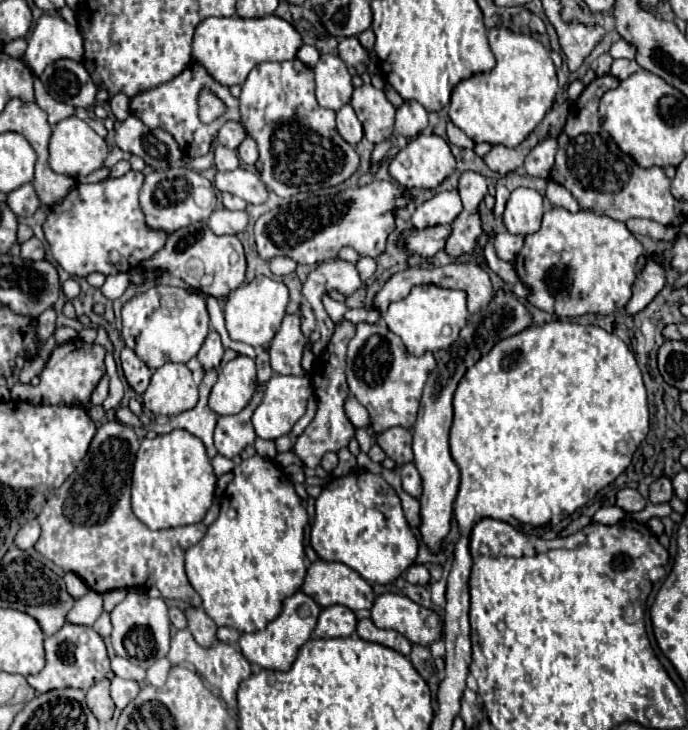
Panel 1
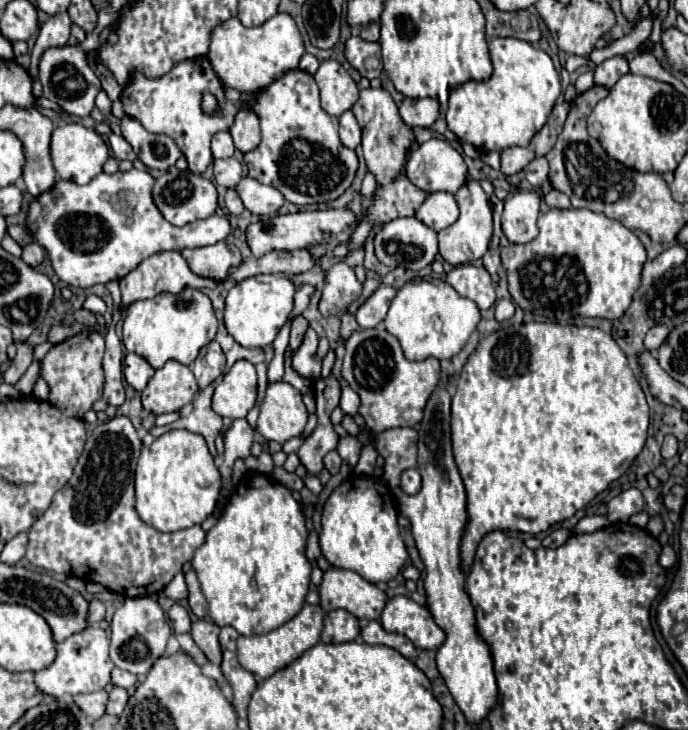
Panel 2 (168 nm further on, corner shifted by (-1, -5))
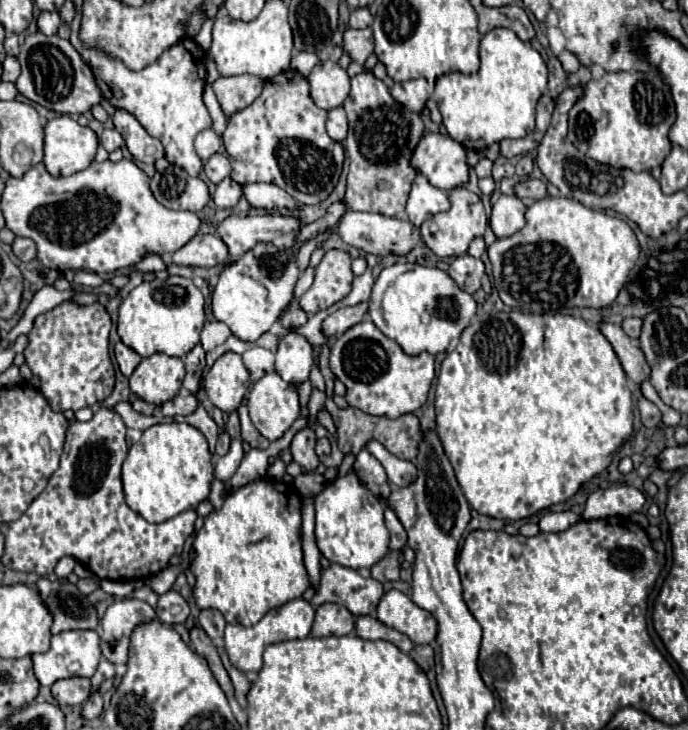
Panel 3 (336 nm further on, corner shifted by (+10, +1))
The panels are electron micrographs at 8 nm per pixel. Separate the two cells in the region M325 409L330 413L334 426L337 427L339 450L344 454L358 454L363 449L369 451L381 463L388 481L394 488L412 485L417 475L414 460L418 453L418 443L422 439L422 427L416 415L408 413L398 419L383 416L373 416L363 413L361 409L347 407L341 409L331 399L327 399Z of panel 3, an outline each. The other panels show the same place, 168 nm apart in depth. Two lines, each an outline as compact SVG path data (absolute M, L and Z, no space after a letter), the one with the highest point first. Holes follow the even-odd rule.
M327 399L325 409L330 413L334 426L337 427L337 438L339 450L344 454L358 454L366 449L369 441L379 441L389 453L400 459L414 462L418 453L418 443L422 439L422 427L416 415L408 413L401 415L398 419L389 419L383 416L373 416L363 413L361 409L347 407L341 409L331 399Z
M376 440L367 443L366 451L369 451L381 463L388 481L394 488L407 487L415 481L417 469L414 462L394 456Z

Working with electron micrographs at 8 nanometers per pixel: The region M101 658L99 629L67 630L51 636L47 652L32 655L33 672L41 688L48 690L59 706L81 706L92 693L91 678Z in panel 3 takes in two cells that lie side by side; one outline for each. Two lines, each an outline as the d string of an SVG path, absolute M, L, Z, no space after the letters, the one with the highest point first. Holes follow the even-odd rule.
M99 629L67 630L51 636L49 650L32 655L33 672L41 688L48 690L60 679L70 677L94 677L102 658L99 647Z
M70 677L60 679L48 689L50 697L56 700L59 706L81 706L92 693L91 678Z

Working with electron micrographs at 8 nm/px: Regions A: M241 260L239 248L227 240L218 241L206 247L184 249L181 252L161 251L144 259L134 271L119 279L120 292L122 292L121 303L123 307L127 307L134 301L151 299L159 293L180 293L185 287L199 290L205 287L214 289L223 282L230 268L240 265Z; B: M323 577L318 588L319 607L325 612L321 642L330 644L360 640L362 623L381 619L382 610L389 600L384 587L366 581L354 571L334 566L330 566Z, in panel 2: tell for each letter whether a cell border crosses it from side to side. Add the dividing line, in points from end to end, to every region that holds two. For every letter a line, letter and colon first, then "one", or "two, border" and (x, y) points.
A: two, border (181, 252), (180, 254), (184, 262), (195, 274), (209, 276), (222, 281)
B: two, border (325, 614), (336, 608), (344, 608), (363, 621)

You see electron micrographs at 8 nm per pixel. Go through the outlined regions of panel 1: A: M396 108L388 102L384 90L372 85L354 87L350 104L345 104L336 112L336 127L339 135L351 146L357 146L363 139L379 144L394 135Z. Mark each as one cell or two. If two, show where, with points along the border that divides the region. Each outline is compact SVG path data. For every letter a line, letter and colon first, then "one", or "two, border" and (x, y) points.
A: two, border (350, 104), (362, 126), (364, 136)

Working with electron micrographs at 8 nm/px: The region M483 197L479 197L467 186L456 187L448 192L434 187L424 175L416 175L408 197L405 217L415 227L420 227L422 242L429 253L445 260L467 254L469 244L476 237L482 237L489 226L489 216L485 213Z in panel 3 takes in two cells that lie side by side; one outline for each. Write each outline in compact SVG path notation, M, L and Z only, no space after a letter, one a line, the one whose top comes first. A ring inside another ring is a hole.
M424 175L415 176L405 209L408 221L420 227L427 219L449 208L448 192L431 185Z
M467 186L456 187L448 191L450 208L448 211L437 213L434 217L427 219L420 226L422 242L426 245L429 253L437 258L445 260L467 254L469 244L476 237L482 237L489 226L489 216L485 213L483 197L479 197Z

